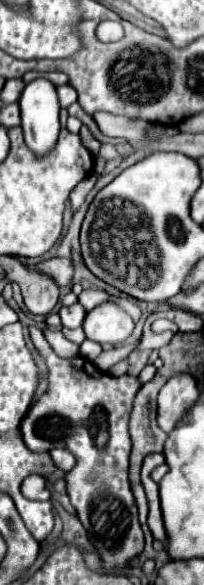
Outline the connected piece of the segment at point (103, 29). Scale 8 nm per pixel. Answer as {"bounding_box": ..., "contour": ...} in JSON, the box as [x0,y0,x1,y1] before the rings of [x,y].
{"bounding_box":[97,22,123,36],"contour":[[[101,22],[97,26],[97,36],[123,36],[123,28],[119,22]]]}

